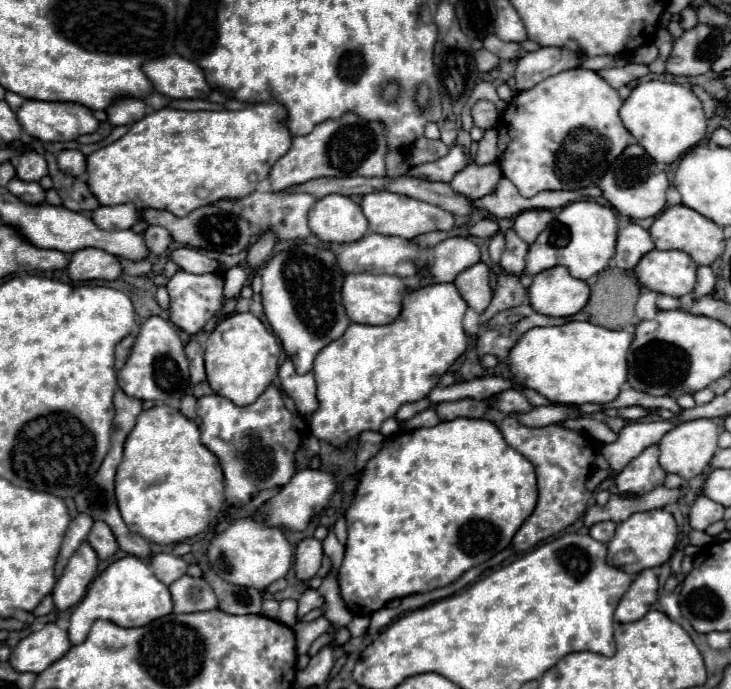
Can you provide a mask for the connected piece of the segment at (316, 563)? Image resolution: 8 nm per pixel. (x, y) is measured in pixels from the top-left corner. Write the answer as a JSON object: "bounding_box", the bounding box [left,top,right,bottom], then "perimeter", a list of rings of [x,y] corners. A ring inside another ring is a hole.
{"bounding_box":[296,538,324,580],"perimeter":[[[304,538],[296,546],[296,576],[300,580],[310,580],[322,566],[324,548],[316,538]]]}

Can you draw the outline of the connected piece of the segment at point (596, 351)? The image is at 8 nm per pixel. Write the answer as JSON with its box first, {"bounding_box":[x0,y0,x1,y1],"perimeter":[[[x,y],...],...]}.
{"bounding_box":[508,322,632,404],"perimeter":[[[566,322],[562,326],[535,327],[512,346],[508,366],[512,378],[556,404],[606,404],[626,382],[626,352],[632,332],[606,330],[590,322]]]}

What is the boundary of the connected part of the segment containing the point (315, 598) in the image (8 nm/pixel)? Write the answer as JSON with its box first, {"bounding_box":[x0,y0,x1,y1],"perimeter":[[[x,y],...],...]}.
{"bounding_box":[298,590,324,618],"perimeter":[[[306,590],[302,594],[302,598],[298,600],[298,618],[302,618],[304,614],[308,614],[310,610],[316,610],[316,608],[322,608],[324,604],[324,596],[318,592],[318,590]]]}

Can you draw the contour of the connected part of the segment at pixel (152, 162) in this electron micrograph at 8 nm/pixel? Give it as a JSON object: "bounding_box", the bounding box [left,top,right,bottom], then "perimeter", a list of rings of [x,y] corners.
{"bounding_box":[86,102,292,216],"perimeter":[[[276,102],[254,104],[236,112],[184,112],[174,108],[150,112],[142,120],[134,122],[120,140],[86,156],[88,188],[102,206],[134,204],[138,210],[168,210],[176,216],[186,216],[192,210],[218,200],[246,198],[260,182],[268,178],[274,162],[290,150],[292,136],[284,128],[284,116],[286,110]]]}

